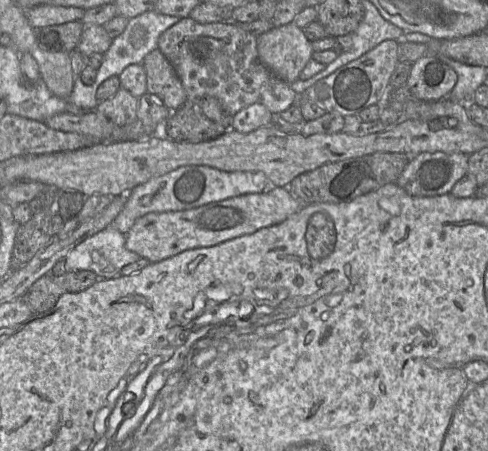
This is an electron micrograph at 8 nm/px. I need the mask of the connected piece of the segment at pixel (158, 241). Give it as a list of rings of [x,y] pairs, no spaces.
[[[269,187],[261,193],[236,196],[189,210],[151,212],[136,220],[125,235],[125,247],[155,263],[186,250],[215,246],[279,224],[297,213],[302,206],[289,188]]]

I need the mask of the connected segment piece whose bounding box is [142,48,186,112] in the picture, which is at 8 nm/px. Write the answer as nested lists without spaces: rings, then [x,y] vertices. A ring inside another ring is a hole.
[[[157,48],[148,53],[142,65],[146,72],[147,93],[155,96],[169,111],[179,109],[186,101],[182,83],[168,59]]]

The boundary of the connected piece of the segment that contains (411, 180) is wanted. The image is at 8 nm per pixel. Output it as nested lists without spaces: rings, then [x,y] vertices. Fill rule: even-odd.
[[[424,152],[411,156],[396,184],[411,196],[438,196],[449,193],[468,173],[468,155]]]

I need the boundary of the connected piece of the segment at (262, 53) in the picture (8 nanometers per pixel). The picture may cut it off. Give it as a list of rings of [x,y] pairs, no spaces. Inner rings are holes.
[[[293,23],[273,27],[257,36],[256,44],[261,63],[288,84],[299,78],[314,52],[303,29]]]

